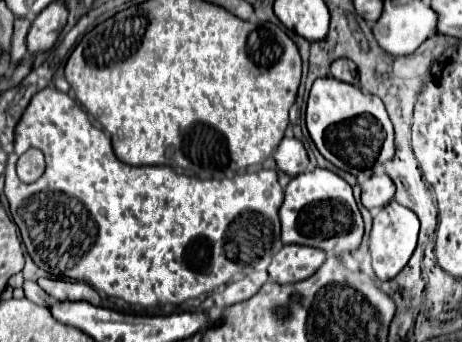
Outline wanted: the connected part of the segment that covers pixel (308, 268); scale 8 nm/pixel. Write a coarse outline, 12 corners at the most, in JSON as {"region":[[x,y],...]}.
{"region":[[283,246],[269,264],[277,284],[295,284],[325,262],[319,248]]}

